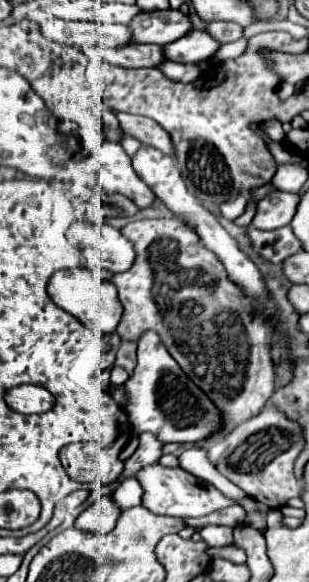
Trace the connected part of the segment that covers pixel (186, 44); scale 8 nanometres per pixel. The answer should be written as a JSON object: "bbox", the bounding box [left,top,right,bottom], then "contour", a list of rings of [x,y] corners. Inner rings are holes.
{"bbox":[164,29,220,63],"contour":[[[194,29],[176,43],[164,45],[166,57],[176,63],[200,63],[212,59],[218,49],[220,43],[216,43],[216,39],[212,39],[204,29]]]}

